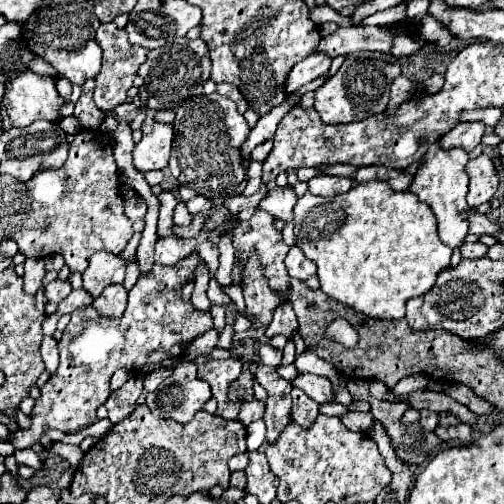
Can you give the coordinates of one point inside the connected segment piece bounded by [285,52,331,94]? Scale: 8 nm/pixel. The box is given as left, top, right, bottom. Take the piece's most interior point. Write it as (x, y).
(316, 65)

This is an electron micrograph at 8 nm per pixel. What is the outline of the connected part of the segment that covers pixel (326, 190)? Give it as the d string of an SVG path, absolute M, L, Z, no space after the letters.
M315 176L309 180L309 192L317 196L335 196L341 192L347 192L353 186L351 178L345 176Z

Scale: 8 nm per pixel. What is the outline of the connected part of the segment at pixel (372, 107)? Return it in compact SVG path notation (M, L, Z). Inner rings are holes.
M347 58L333 78L315 90L315 110L325 124L349 124L373 114L381 114L389 102L393 80L401 74L399 64L383 60L353 60Z

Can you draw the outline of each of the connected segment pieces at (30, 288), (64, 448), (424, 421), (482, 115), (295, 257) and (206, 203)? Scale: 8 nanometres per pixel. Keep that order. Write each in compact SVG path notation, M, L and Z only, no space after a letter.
M27 258L23 266L25 266L25 276L23 276L25 286L23 286L23 290L27 294L35 295L39 288L41 288L41 280L43 280L43 276L47 272L45 270L45 264L43 264L43 260Z
M53 442L53 444L51 444L51 452L57 454L57 456L61 456L61 458L65 458L65 460L69 460L69 464L71 464L73 468L77 468L79 462L81 462L81 458L83 458L83 450L79 448L79 444Z
M429 410L419 412L419 426L425 430L435 430L437 420L439 420L439 416L435 412L429 412Z
M487 107L485 110L467 110L459 120L481 120L487 126L495 126L501 120L502 110L497 107Z
M293 246L285 258L285 266L287 266L287 272L291 278L297 278L297 280L307 280L315 274L315 264L311 260L307 260L303 256L303 252Z
M195 196L195 198L191 198L191 200L187 202L187 208L189 208L189 212L191 212L193 216L203 214L203 216L209 218L211 208L213 208L213 202L211 202L209 198L205 198L205 196Z

